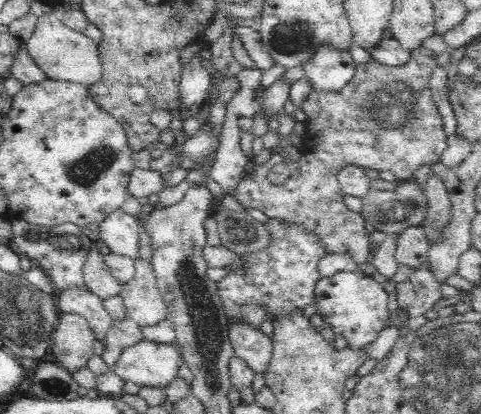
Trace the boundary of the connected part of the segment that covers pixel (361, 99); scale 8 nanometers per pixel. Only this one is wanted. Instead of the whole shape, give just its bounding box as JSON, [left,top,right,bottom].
[232,47,448,265]

